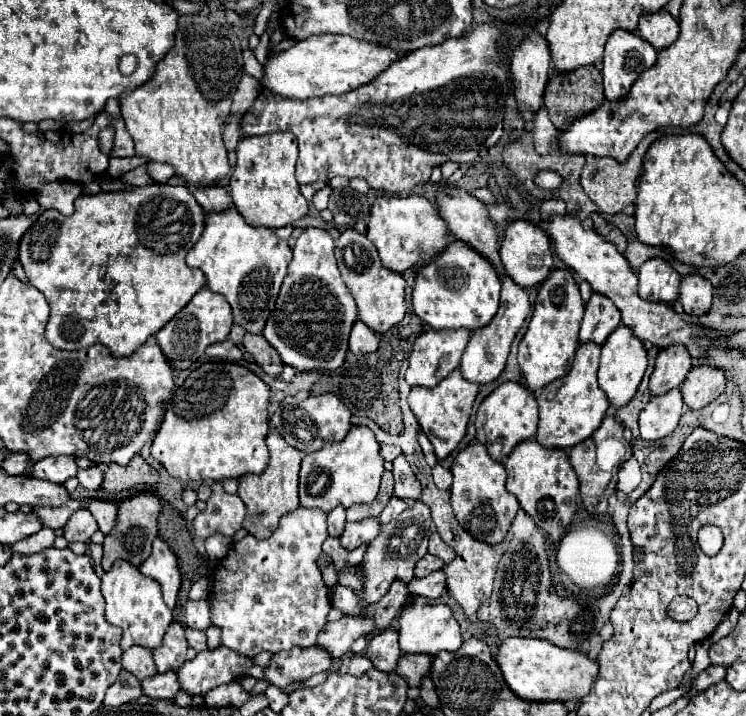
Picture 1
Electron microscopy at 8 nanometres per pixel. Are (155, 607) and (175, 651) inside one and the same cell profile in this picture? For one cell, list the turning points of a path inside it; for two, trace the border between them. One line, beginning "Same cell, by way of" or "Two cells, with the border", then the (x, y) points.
Two cells, with the border (152, 649), (158, 648), (162, 644), (166, 631), (169, 629), (171, 622), (174, 621)

